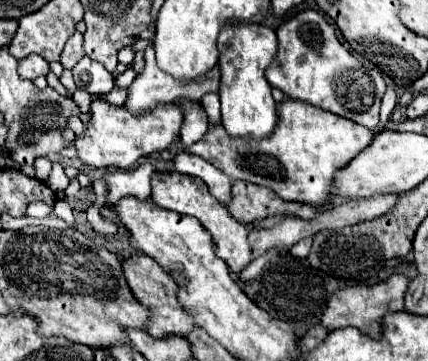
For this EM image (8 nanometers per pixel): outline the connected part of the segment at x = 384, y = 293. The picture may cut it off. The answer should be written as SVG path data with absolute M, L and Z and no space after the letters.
M391 275L387 281L381 281L377 285L365 287L365 285L357 285L357 287L345 287L339 289L331 295L323 315L321 315L321 325L325 329L341 329L341 327L355 327L359 329L363 335L371 337L371 339L379 339L381 331L381 319L385 313L389 311L403 311L403 297L407 291L407 283L409 279L403 275Z

